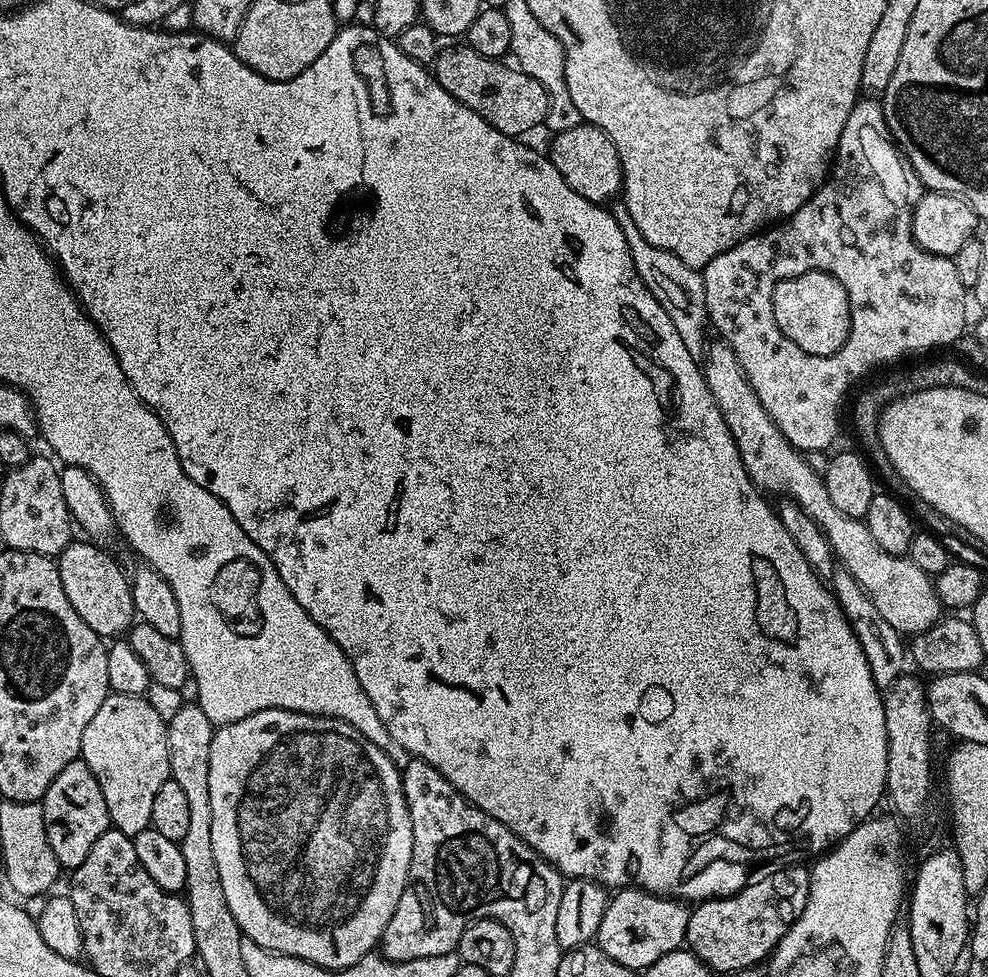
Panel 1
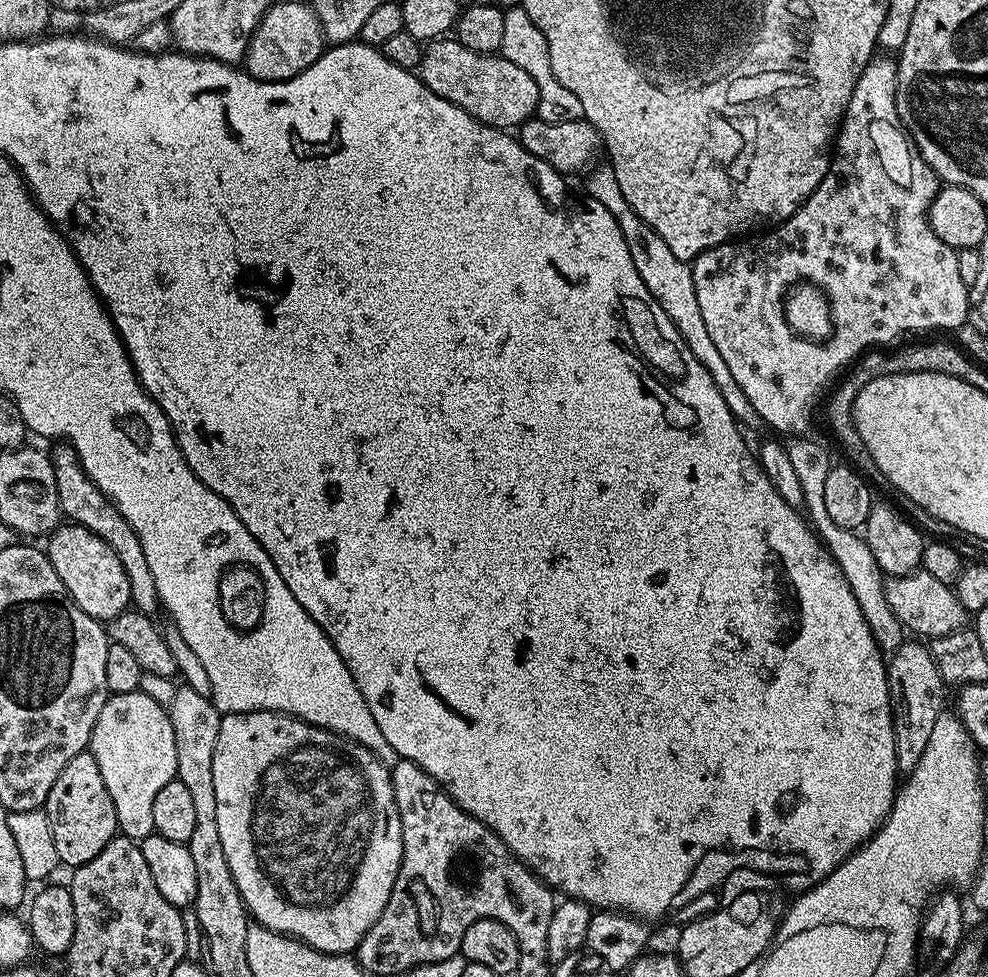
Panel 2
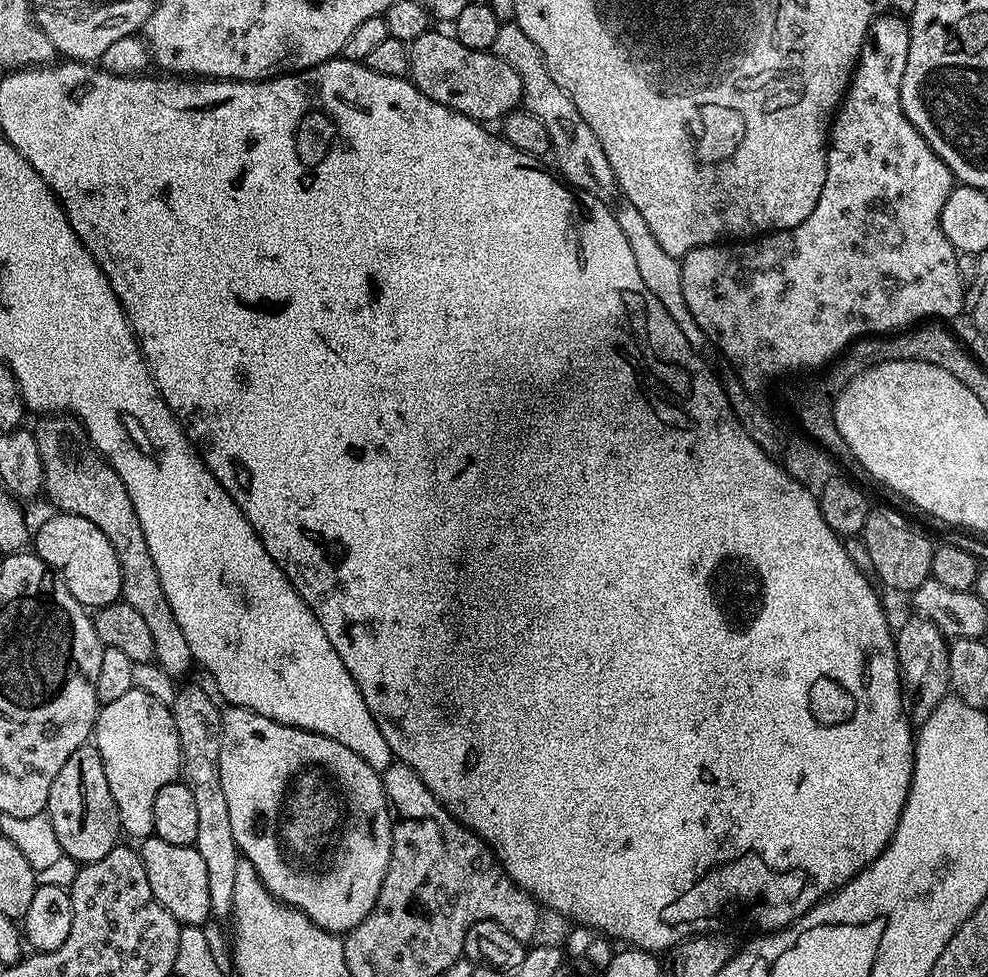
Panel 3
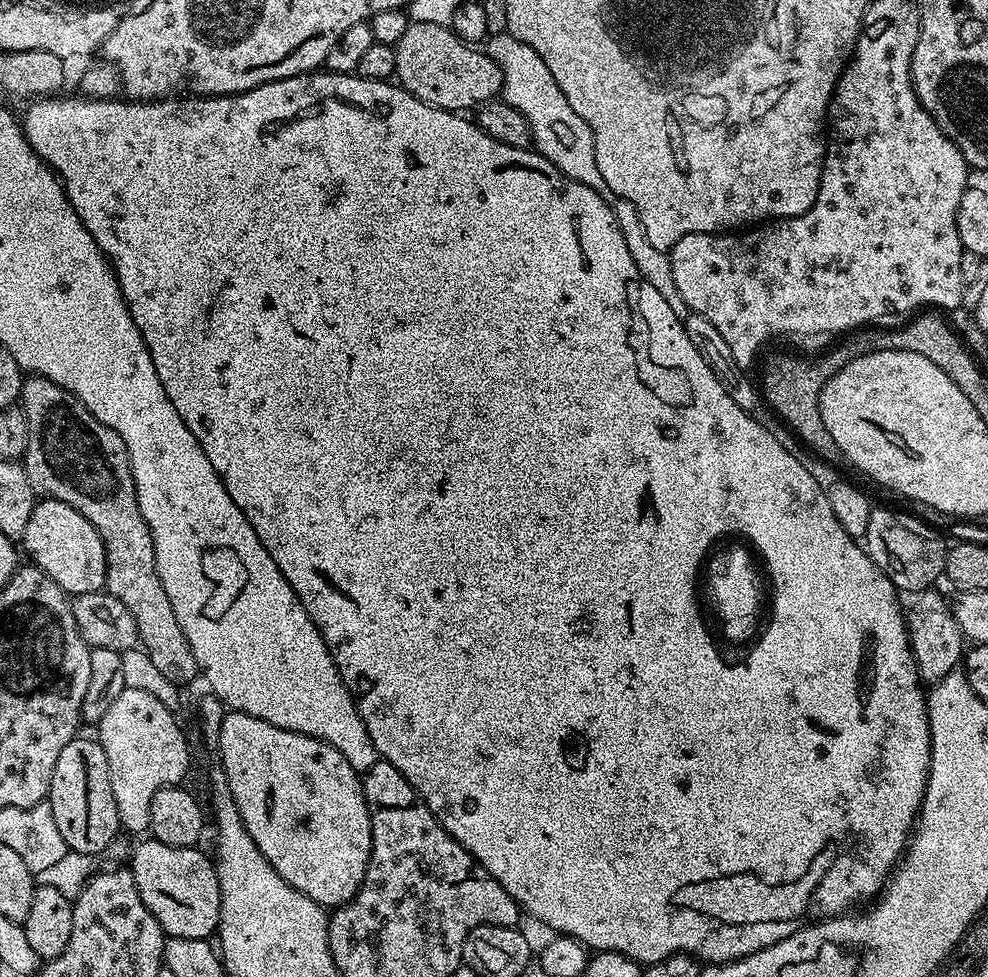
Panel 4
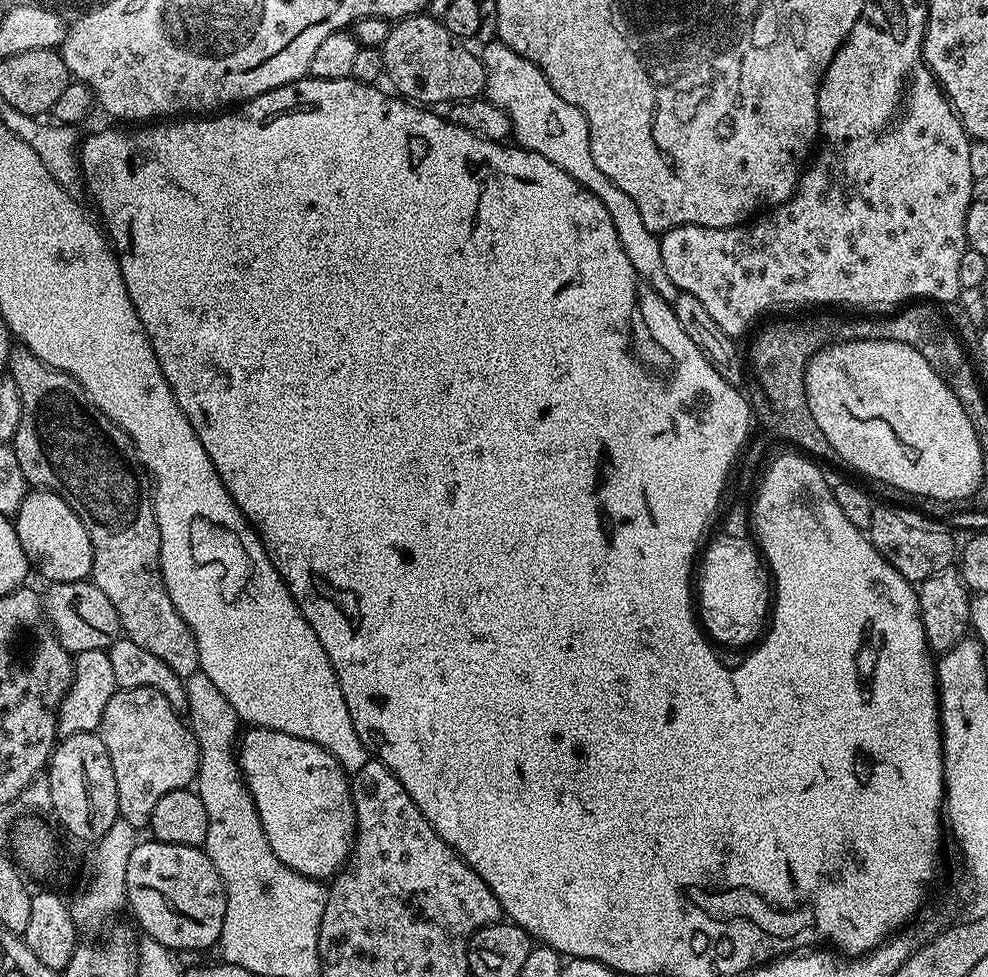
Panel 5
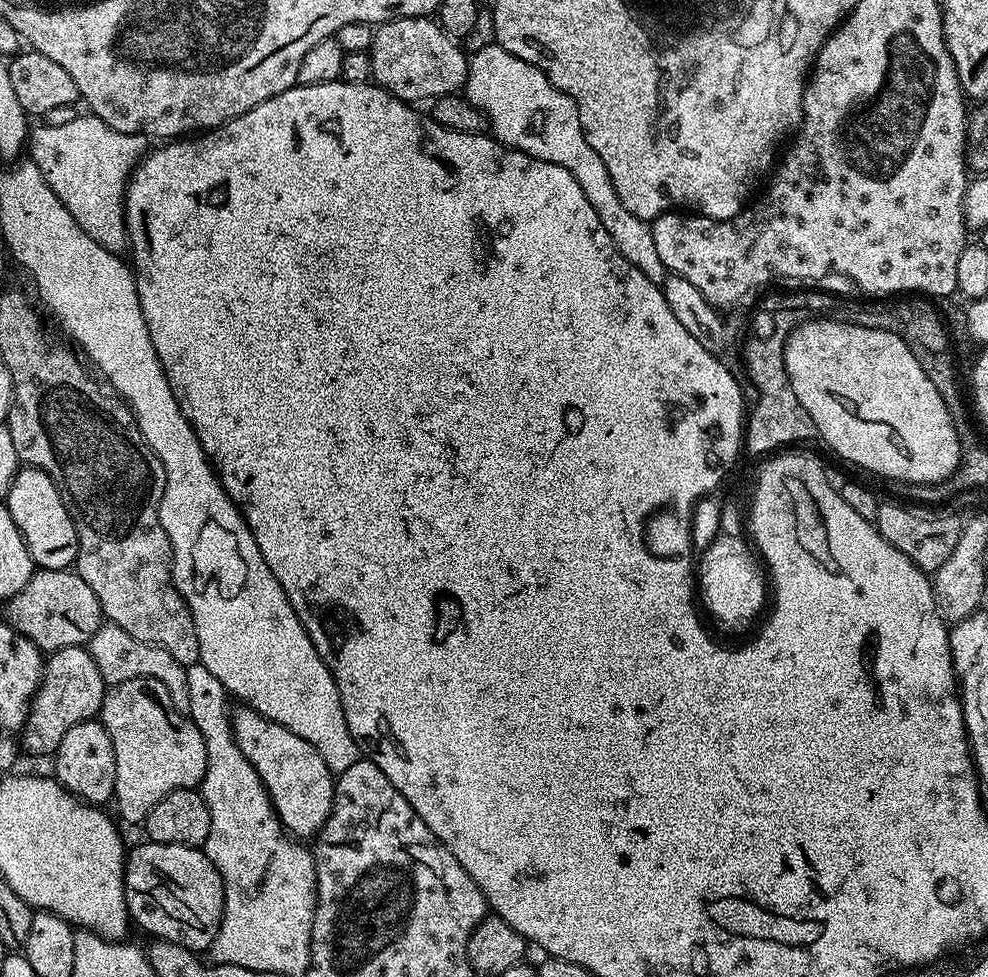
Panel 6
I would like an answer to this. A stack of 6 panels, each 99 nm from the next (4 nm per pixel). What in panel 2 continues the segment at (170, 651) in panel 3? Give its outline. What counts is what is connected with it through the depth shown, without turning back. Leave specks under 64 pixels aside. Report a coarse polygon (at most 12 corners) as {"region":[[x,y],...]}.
{"region":[[51,449],[60,511],[118,554],[131,607],[161,611],[154,574],[126,518],[80,467]]}

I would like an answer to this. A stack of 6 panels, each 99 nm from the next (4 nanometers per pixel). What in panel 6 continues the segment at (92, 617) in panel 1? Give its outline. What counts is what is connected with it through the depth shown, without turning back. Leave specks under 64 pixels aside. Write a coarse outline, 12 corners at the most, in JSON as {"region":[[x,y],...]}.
{"region":[[21,467],[6,497],[37,569],[71,569],[78,534],[55,482]]}

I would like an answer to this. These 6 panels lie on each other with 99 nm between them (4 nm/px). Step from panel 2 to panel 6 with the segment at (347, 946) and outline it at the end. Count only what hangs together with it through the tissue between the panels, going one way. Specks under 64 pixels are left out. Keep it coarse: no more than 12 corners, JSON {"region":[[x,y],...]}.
{"region":[[240,706],[232,733],[293,837],[332,813],[334,773],[306,738]]}

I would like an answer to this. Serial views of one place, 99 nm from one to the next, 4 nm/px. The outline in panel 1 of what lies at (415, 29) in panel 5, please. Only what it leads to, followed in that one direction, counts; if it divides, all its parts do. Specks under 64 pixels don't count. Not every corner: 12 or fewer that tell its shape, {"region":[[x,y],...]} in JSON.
{"region":[[441,47],[437,82],[507,136],[543,125],[546,90],[511,63]]}

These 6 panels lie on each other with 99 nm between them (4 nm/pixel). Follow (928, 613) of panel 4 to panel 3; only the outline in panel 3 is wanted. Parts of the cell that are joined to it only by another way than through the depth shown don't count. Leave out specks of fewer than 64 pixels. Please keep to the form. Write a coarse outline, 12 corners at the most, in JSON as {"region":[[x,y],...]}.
{"region":[[927,618],[895,629],[902,691],[923,722],[949,695],[949,641]]}

